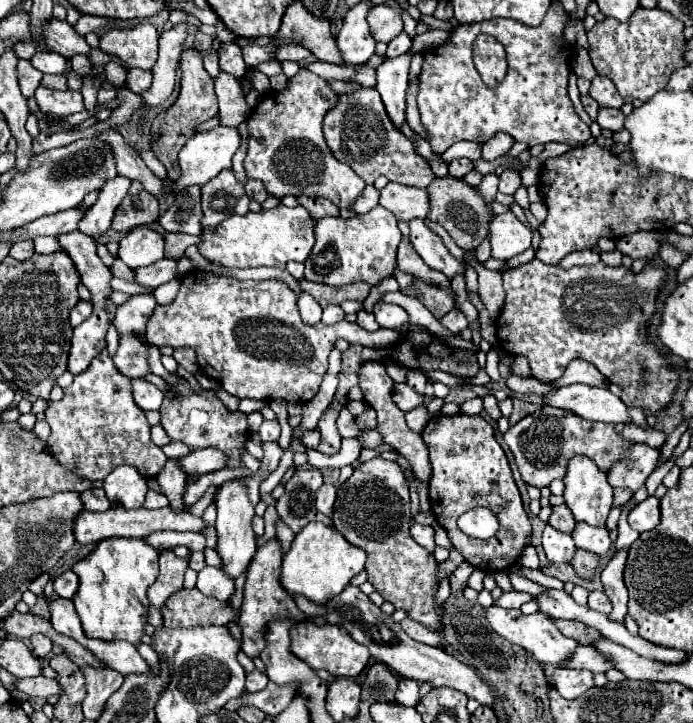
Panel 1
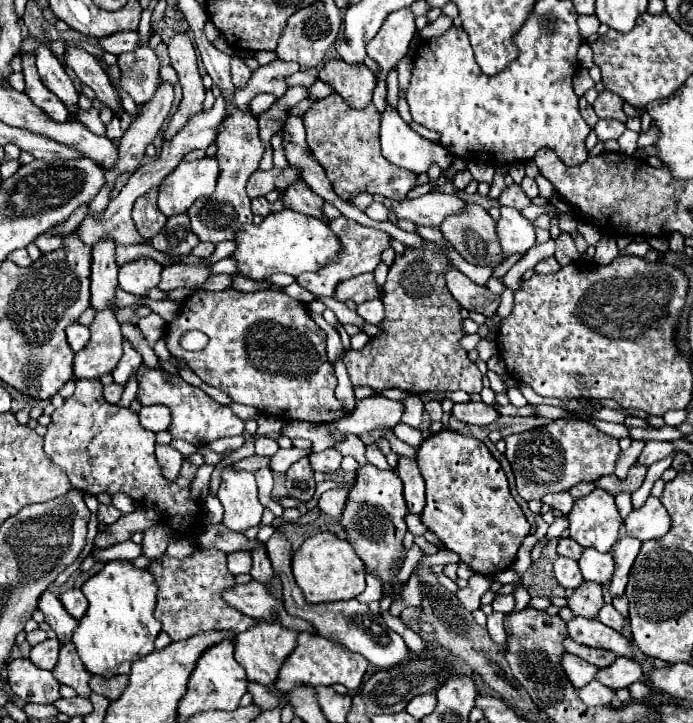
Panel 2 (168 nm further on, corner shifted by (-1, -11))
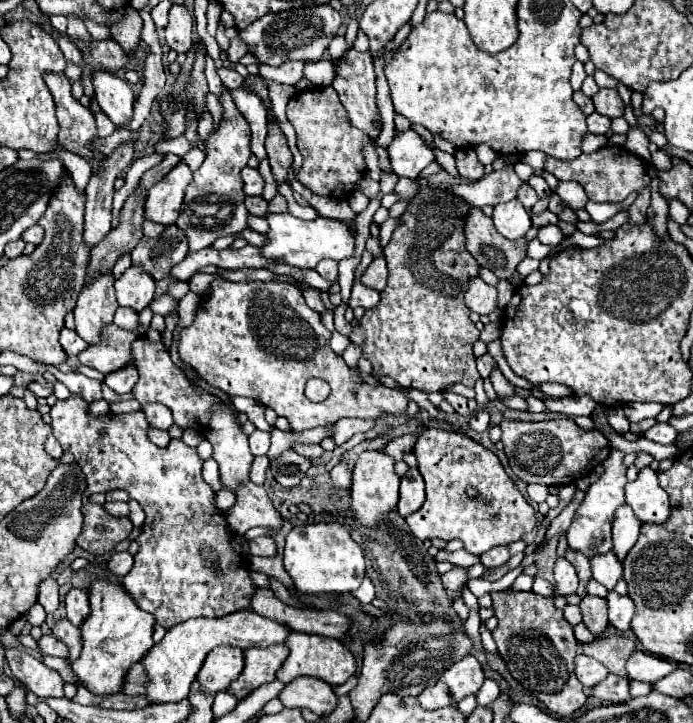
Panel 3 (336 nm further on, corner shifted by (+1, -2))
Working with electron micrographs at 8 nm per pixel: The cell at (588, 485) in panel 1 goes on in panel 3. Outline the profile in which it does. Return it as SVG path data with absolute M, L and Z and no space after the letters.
M612 450L610 456L606 458L606 462L602 464L604 466L604 474L600 476L598 482L594 482L588 492L586 492L586 498L582 500L582 504L578 506L576 514L574 514L574 520L566 532L566 538L568 538L568 546L574 548L574 550L580 550L584 552L588 558L594 556L594 554L604 554L604 552L610 552L612 550L612 536L610 536L610 530L612 530L612 520L614 520L614 512L618 510L618 506L624 506L624 486L626 486L626 468L622 466L622 458L624 458L624 452L620 450Z

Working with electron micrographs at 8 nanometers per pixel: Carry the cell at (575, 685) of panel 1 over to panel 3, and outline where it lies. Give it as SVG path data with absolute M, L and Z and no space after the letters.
M608 674L602 682L598 682L598 686L592 686L590 694L604 702L614 702L614 704L626 702L626 700L630 700L628 680L622 676L616 676L616 674Z

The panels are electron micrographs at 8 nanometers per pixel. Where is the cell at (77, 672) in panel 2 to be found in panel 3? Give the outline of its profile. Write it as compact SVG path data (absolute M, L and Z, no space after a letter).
M60 620L60 622L52 628L52 634L68 646L68 652L70 652L68 660L70 660L70 662L76 662L78 656L80 656L80 650L82 650L80 630L78 630L74 624L70 624L68 620Z

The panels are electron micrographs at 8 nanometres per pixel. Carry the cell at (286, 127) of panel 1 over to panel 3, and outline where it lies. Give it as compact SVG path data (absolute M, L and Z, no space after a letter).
M244 168L242 170L242 180L244 180L244 192L248 196L260 196L264 190L264 178L258 172L258 168Z

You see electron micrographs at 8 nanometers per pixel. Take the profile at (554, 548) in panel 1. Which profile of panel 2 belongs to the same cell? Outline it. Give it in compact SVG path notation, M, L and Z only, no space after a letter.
M558 557L554 561L554 575L564 589L576 589L584 581L578 563L572 563L572 559L564 559L564 557Z

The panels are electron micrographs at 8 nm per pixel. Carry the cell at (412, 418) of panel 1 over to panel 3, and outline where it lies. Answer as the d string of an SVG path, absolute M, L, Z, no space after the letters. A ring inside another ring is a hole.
M214 280L210 284L210 296L204 298L196 310L194 322L188 328L180 328L178 338L178 354L190 364L210 386L220 388L228 396L246 396L268 408L272 408L278 416L288 418L294 432L302 432L306 428L326 426L340 418L378 418L382 412L386 414L404 414L408 408L408 394L398 388L388 386L368 386L354 384L350 378L350 370L346 362L336 356L330 346L330 332L322 326L320 314L310 310L302 290L288 282L228 282ZM308 378L326 380L332 388L330 396L324 402L310 402L304 394L304 386Z

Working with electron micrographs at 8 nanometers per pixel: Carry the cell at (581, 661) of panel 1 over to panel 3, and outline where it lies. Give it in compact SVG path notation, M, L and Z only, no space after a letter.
M634 650L634 654L626 662L626 672L630 680L638 682L656 682L658 678L664 678L666 674L674 672L676 664L668 658L658 658L650 652Z

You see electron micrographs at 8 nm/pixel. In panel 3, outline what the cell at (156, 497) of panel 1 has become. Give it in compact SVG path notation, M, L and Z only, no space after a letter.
M86 502L82 506L84 528L78 536L78 546L90 554L104 554L114 550L114 546L128 538L132 532L130 518L114 518L100 504Z

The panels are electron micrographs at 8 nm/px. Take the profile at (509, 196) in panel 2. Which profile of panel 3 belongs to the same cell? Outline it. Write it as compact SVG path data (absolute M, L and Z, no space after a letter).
M522 184L520 188L518 188L518 196L516 196L528 210L534 206L534 202L538 200L538 196L536 196L536 192L534 192L534 188L530 186L530 184Z

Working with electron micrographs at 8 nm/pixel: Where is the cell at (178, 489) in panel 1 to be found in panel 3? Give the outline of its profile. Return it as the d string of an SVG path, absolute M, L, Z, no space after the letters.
M150 428L148 430L148 438L154 442L154 444L158 444L158 446L168 446L168 442L170 442L170 436L168 436L168 432L166 430L158 430L158 428Z

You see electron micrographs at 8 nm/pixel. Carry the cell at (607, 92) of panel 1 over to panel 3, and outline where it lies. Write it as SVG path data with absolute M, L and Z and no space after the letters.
M602 88L592 96L592 102L596 106L598 114L610 116L610 118L618 118L624 114L624 102L618 96L616 88Z

